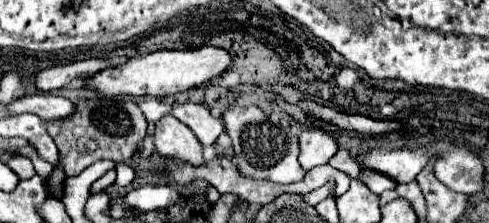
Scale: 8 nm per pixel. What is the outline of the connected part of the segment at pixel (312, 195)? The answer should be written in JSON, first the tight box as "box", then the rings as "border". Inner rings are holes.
{"box":[301,180,335,206],"border":[[[329,180],[325,186],[321,186],[319,190],[315,190],[315,192],[307,192],[307,194],[301,194],[301,198],[303,198],[303,202],[305,204],[311,204],[311,206],[315,206],[315,204],[319,204],[323,198],[327,198],[327,194],[329,194],[329,190],[335,186],[335,182],[333,180]]]}

